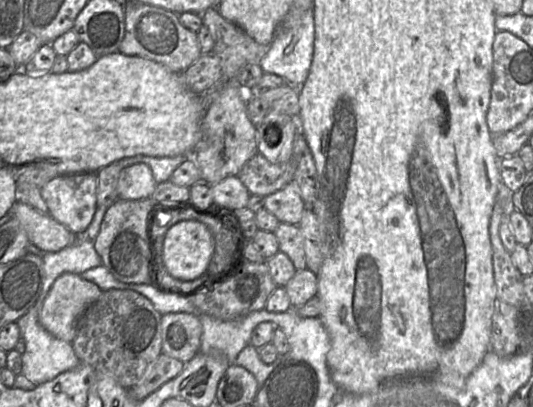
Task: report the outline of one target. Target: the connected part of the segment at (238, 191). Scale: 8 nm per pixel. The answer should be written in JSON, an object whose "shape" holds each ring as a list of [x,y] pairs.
{"shape":[[[229,176],[218,183],[210,185],[213,195],[212,207],[221,210],[236,210],[246,207],[250,192],[239,176]]]}

